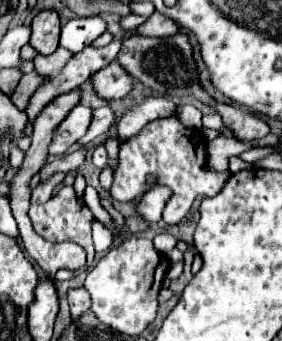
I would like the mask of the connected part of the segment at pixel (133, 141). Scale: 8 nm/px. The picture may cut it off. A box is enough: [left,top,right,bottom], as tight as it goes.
[112,115,230,225]

